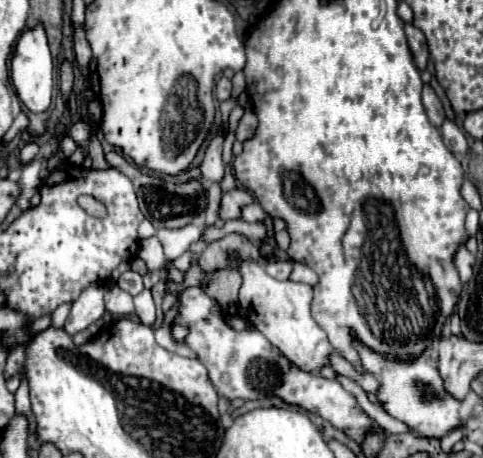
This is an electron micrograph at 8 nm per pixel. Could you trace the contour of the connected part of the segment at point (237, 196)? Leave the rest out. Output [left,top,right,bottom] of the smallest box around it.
[219,187,253,221]

